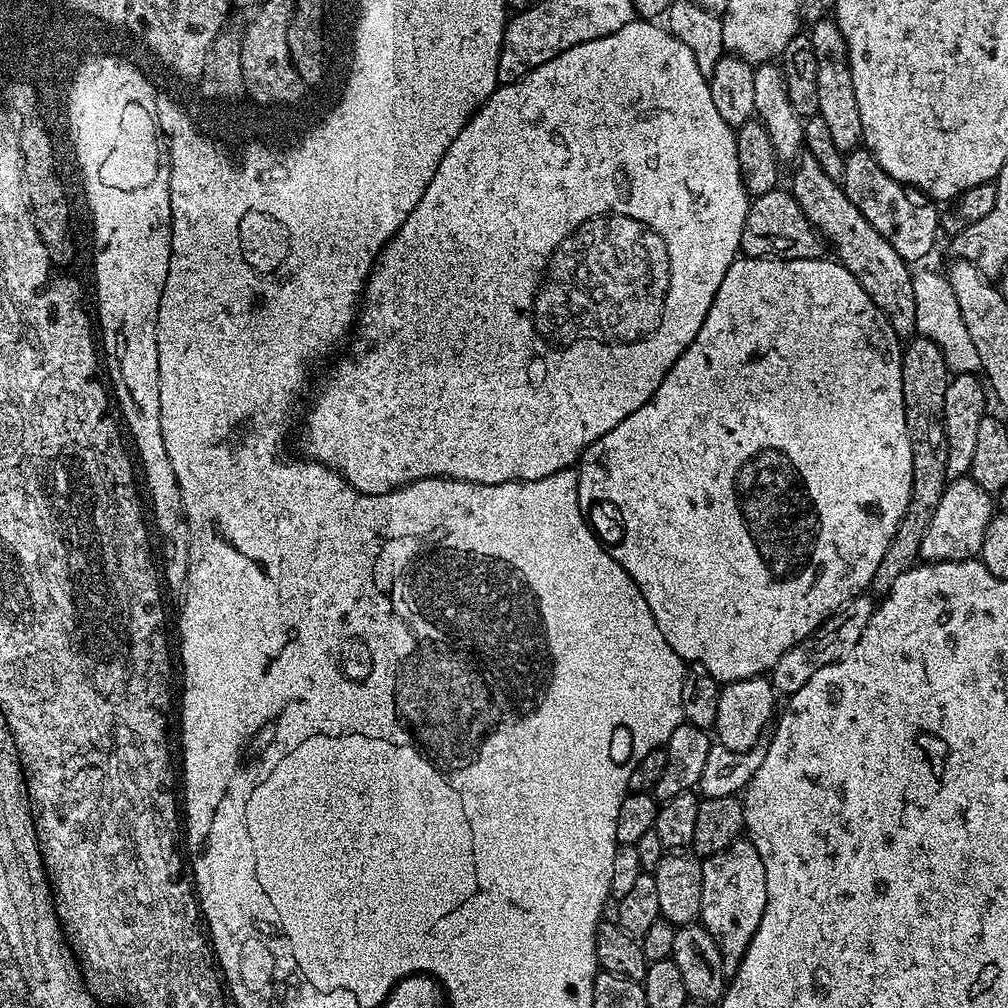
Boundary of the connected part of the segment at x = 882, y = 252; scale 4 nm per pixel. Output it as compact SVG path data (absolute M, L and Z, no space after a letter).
M806 150L801 151L791 168L792 196L798 202L802 214L806 214L808 221L816 227L817 232L826 241L831 255L843 268L850 270L854 278L858 278L862 290L866 290L874 306L882 310L882 314L890 322L896 336L915 337L917 330L914 318L914 282L912 281L914 272L913 269L908 269L911 268L909 261L903 260L894 251L894 246L890 246L890 242L886 242L886 238L882 238L882 234L878 234L878 230L874 230L874 226L870 226L870 222L862 218L858 206L854 206L850 198L846 198L840 182L830 178L830 174L826 174L826 170L818 166L818 160L814 158L814 154Z

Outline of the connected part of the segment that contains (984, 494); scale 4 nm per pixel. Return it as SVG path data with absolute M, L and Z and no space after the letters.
M971 475L949 482L944 487L942 502L938 502L938 510L934 510L934 518L930 518L930 526L926 526L926 534L922 534L919 559L933 564L979 557L986 538L986 526L994 515L992 500L993 493L982 490Z

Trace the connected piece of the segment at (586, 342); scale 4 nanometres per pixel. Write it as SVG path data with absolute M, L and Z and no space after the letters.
M637 18L637 19L635 19L635 20L631 20L631 21L630 21L630 23L629 23L629 24L627 24L627 25L626 25L626 26L622 26L622 30L618 30L618 31L617 31L617 32L615 32L615 33L614 33L614 34L606 34L606 38L594 38L594 39L593 39L593 40L591 40L591 41L590 41L590 42L582 42L582 43L581 43L581 44L579 44L579 45L578 45L578 46L570 46L570 50L566 50L566 51L565 51L565 52L563 52L563 53L562 53L562 54L558 54L558 55L557 55L557 56L555 56L555 57L554 57L554 58L550 58L550 62L542 62L542 66L538 66L538 67L537 67L537 68L535 68L535 69L534 69L534 70L530 70L530 71L529 71L529 72L527 72L527 73L526 73L526 74L525 74L525 76L523 76L523 78L522 78L522 79L521 79L521 80L509 80L509 81L507 81L507 82L504 82L504 83L501 83L501 84L500 84L500 85L499 85L499 87L497 87L497 89L496 89L496 91L494 91L494 92L492 92L492 93L491 93L491 94L489 94L489 95L488 95L488 100L487 100L487 101L486 101L486 103L484 103L484 104L481 104L481 105L480 105L480 107L479 107L479 108L477 108L477 109L476 109L476 111L475 111L475 112L473 112L473 114L472 114L472 116L471 116L471 117L470 117L470 118L469 118L469 120L468 120L468 122L467 122L467 124L465 124L465 125L464 125L464 129L463 129L463 130L462 130L462 131L460 131L460 133L458 133L458 135L456 135L456 137L455 137L455 138L454 138L454 142L450 142L450 146L449 146L449 147L448 147L448 149L447 149L447 150L446 150L446 154L445 154L445 155L444 155L444 157L443 157L443 158L442 158L442 162L441 162L441 163L440 163L440 165L439 165L439 166L438 166L438 170L434 170L434 174L433 174L433 175L432 175L432 176L430 176L430 177L427 177L427 180L426 180L426 183L425 183L425 184L428 184L428 185L426 185L426 186L425 186L425 188L422 188L422 191L421 191L421 192L420 192L420 197L419 197L419 198L418 198L418 206L414 206L414 210L410 210L410 214L409 214L409 215L408 215L408 217L407 217L407 218L406 218L406 222L402 222L402 226L401 226L401 227L400 227L400 228L399 228L399 229L398 229L398 230L397 230L397 231L396 231L396 235L395 235L395 239L396 239L396 240L397 240L397 241L399 241L399 240L425 240L425 242L426 242L426 243L428 243L428 244L476 244L476 248L440 248L440 249L438 249L438 250L437 250L437 252L436 252L436 256L388 256L388 255L389 255L389 254L384 254L384 255L381 255L381 256L380 256L380 257L379 257L379 259L377 259L377 261L376 261L376 263L375 263L375 264L373 264L373 265L372 265L372 271L371 271L371 272L369 272L369 274L368 274L368 282L367 282L367 284L365 284L365 286L364 286L364 291L363 291L363 293L362 293L362 307L361 307L361 308L360 308L360 309L359 309L359 312L358 312L358 323L357 323L357 324L356 324L356 325L355 325L355 328L354 328L354 337L355 337L355 336L356 336L356 340L357 340L357 342L358 342L358 343L360 343L360 344L361 344L361 346L362 346L362 347L364 347L364 348L360 348L360 349L358 349L358 350L357 350L357 352L356 352L356 353L354 353L354 354L353 354L353 356L348 356L348 357L346 357L346 358L345 358L345 360L340 360L340 361L338 361L338 362L337 362L337 364L336 364L336 365L334 365L334 366L333 366L333 368L332 368L332 369L330 369L330 370L329 370L329 372L328 372L328 377L326 377L326 378L325 378L325 380L324 380L324 385L322 385L322 386L321 386L321 388L320 388L320 389L318 389L318 390L317 390L317 392L316 392L316 397L312 397L312 398L311 398L311 400L310 400L310 407L311 407L311 408L320 408L320 440L314 440L314 454L313 454L313 455L312 455L312 457L311 457L311 459L313 459L313 460L317 460L317 461L319 461L319 463L320 463L320 464L324 464L324 465L326 465L326 466L327 466L327 468L333 468L333 470L335 470L335 472L337 472L337 473L338 473L338 474L339 474L339 475L340 475L340 477L342 477L342 479L343 479L343 480L347 480L347 481L349 481L349 482L361 482L361 481L360 481L360 480L392 480L392 481L388 481L388 482L407 482L407 481L410 481L410 480L425 480L425 479L426 479L426 478L430 478L430 477L431 477L431 476L443 476L443 477L444 477L444 479L445 479L445 480L465 480L465 481L466 481L466 482L474 482L474 483L475 483L475 484L501 484L501 483L502 483L502 482L518 482L518 481L519 481L519 480L537 480L537 479L538 479L538 478L546 478L546 474L554 474L554 473L555 473L555 472L557 472L557 471L558 471L558 470L566 470L566 469L567 469L567 468L572 468L572 467L573 467L573 465L575 465L575 464L576 464L576 463L577 463L577 461L579 461L579 459L580 459L580 456L581 456L581 455L582 455L582 454L583 454L583 452L585 452L585 451L586 451L586 450L587 450L587 448L589 448L589 446L591 446L591 444L593 444L593 443L594 443L594 442L598 442L598 438L602 438L602 434L610 434L610 430L614 430L614 426L618 426L618 422L622 422L622 418L630 418L630 414L634 414L634 410L638 410L638 406L642 406L642 405L643 405L643 404L645 404L645 402L646 402L646 401L648 401L648 400L650 400L650 399L652 399L652 396L653 396L653 394L654 394L654 393L655 393L655 392L656 392L656 391L657 391L657 390L658 390L658 386L659 386L659 385L660 385L660 383L661 383L661 382L662 382L662 378L666 378L666 374L667 374L667 373L668 373L668 372L669 372L669 371L670 371L670 369L671 369L671 368L672 368L672 367L673 367L673 366L674 366L674 362L678 362L678 358L679 358L679 357L680 357L680 356L681 356L681 355L682 355L682 354L683 354L683 353L684 353L684 351L685 351L685 350L686 350L686 346L690 346L690 342L694 342L694 338L695 338L695 337L696 337L696 335L697 335L697 334L698 334L698 330L702 330L702 322L706 322L706 314L707 314L707 313L708 313L708 311L709 311L709 310L710 310L710 302L714 302L714 294L718 294L718 286L722 286L722 278L726 278L726 270L730 270L730 266L731 266L731 265L732 265L732 263L734 263L734 261L735 261L735 260L736 260L736 259L737 259L737 258L738 258L738 257L739 257L739 256L740 256L740 255L741 255L741 250L740 250L740 242L741 242L741 240L742 240L742 226L746 226L746 214L747 214L747 213L748 213L748 206L749 206L749 203L750 203L750 197L749 197L749 195L748 195L748 191L747 191L747 190L745 190L745 189L744 189L744 183L743 183L743 182L742 182L742 174L741 174L741 173L740 173L740 167L739 167L739 166L738 166L738 146L737 146L737 145L736 145L736 134L735 134L735 131L734 131L734 129L733 129L733 128L731 128L731 126L730 126L730 125L729 125L729 124L727 124L727 122L725 122L725 121L723 121L723 119L722 119L722 114L718 114L718 109L717 109L717 108L716 108L716 107L714 107L714 98L710 98L710 86L709 86L709 85L708 85L708 76L707 76L707 75L704 75L704 74L703 74L703 73L702 73L702 72L700 72L700 70L699 70L699 68L698 68L698 64L696 64L696 62L695 62L695 60L694 60L694 55L693 55L693 54L691 54L691 52L690 52L690 50L689 50L689 49L688 49L688 48L687 48L687 46L685 46L685 45L684 45L684 44L683 44L683 43L682 43L682 42L680 42L680 41L679 41L679 40L678 40L678 38L676 38L676 37L674 37L674 36L672 36L672 35L671 35L671 33L670 33L670 32L669 32L669 30L668 30L668 28L667 28L667 27L664 27L664 26L661 26L661 28L659 28L659 26L658 26L658 25L656 25L656 24L659 24L659 23L656 23L656 22L649 22L649 21L648 21L648 20L647 20L647 19L644 19L644 18Z

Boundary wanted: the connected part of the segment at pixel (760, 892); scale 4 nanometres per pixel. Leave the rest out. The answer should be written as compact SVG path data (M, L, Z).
M741 838L726 846L726 850L707 857L700 869L700 920L723 954L725 969L735 970L746 954L750 938L754 938L758 922L762 922L762 914L766 910L766 866L762 866L762 858L758 858L758 850L754 850L750 841Z

